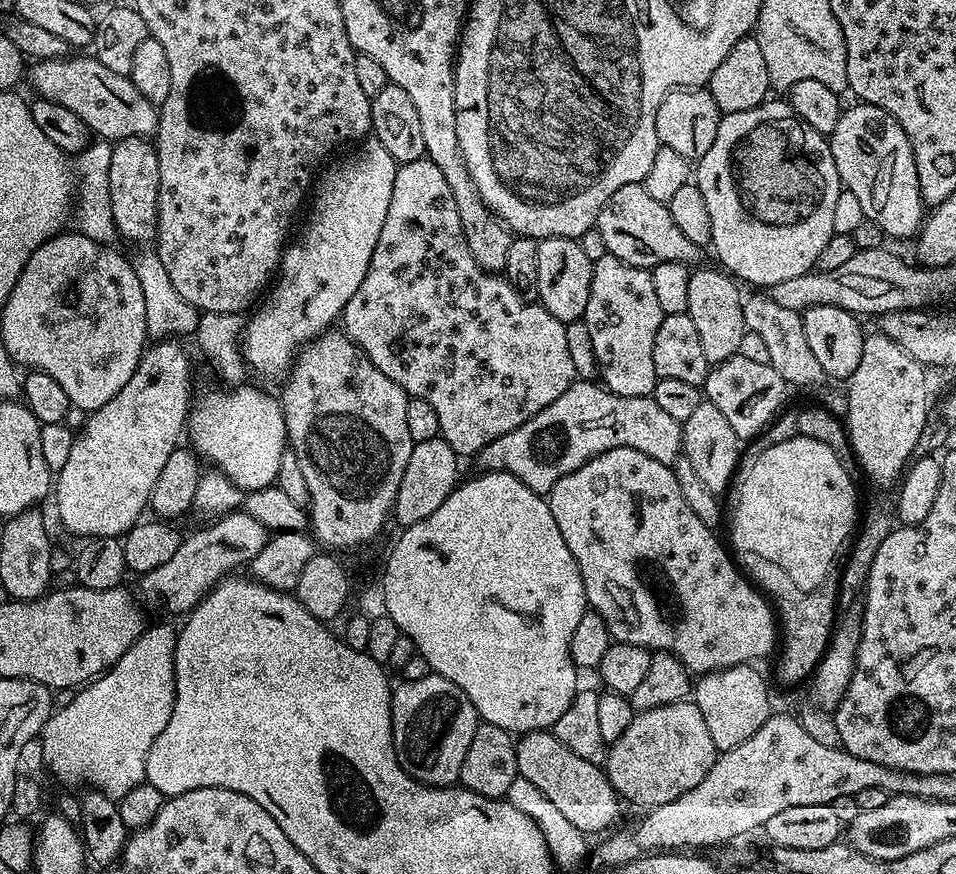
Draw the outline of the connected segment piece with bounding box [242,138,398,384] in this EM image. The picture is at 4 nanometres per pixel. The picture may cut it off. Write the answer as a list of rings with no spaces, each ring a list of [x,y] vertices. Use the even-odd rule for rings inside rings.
[[[375,138],[365,139],[357,148],[360,149],[357,152],[350,153],[337,168],[332,168],[325,174],[324,181],[320,184],[320,193],[317,194],[316,201],[312,204],[312,213],[308,216],[308,225],[301,230],[300,237],[293,244],[291,241],[285,247],[284,255],[280,257],[278,275],[275,277],[270,291],[263,297],[263,300],[265,298],[264,305],[262,305],[262,300],[259,307],[251,313],[253,316],[251,317],[249,315],[247,317],[242,339],[244,362],[247,364],[247,371],[252,376],[256,375],[258,379],[265,380],[268,384],[274,383],[275,380],[277,382],[283,381],[287,377],[298,353],[303,349],[304,345],[311,344],[312,341],[324,335],[325,332],[329,331],[335,325],[332,324],[335,320],[337,323],[343,317],[346,302],[350,302],[350,298],[354,298],[354,290],[358,290],[358,286],[362,286],[362,278],[366,278],[366,270],[370,266],[370,258],[374,254],[374,246],[378,246],[378,234],[382,234],[382,222],[386,222],[386,210],[390,210],[390,194],[394,190],[394,178],[396,177],[398,165],[394,158],[390,158],[390,154],[386,151],[386,146],[379,144]]]

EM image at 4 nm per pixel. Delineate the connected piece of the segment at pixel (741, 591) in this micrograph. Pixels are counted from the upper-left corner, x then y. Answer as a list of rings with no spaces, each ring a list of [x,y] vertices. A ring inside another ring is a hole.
[[[615,448],[600,456],[587,460],[578,470],[558,478],[554,486],[546,494],[550,514],[554,514],[554,522],[558,522],[558,531],[566,546],[570,546],[570,554],[574,554],[574,562],[578,562],[578,570],[582,574],[582,586],[586,590],[588,608],[598,613],[608,627],[608,633],[618,644],[642,646],[652,652],[669,652],[674,654],[686,666],[689,674],[711,674],[722,672],[725,668],[733,668],[739,664],[760,662],[763,656],[771,657],[778,648],[778,621],[774,608],[759,588],[755,587],[743,571],[736,569],[734,561],[728,557],[729,549],[716,541],[717,533],[690,510],[686,497],[682,494],[682,486],[678,486],[675,471],[662,462],[654,462],[650,454],[642,454],[642,450],[633,448]]]

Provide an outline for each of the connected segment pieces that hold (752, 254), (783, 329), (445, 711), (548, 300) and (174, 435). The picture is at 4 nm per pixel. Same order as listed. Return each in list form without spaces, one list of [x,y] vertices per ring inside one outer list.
[[[769,98],[764,103],[754,106],[754,110],[742,110],[738,114],[723,114],[718,122],[718,134],[714,134],[714,143],[694,168],[694,182],[698,190],[702,190],[702,198],[706,198],[706,206],[710,213],[710,230],[712,231],[711,251],[716,251],[719,263],[737,281],[748,284],[765,284],[771,286],[778,282],[786,282],[786,278],[798,278],[802,274],[813,271],[818,262],[818,254],[822,254],[826,242],[834,235],[834,205],[838,202],[838,194],[842,190],[840,175],[834,166],[831,143],[818,130],[811,128],[807,122],[788,103],[787,99]]]
[[[771,295],[747,297],[742,306],[742,318],[747,331],[759,334],[764,339],[770,353],[770,364],[778,374],[782,374],[785,384],[796,388],[812,388],[815,384],[823,385],[826,377],[818,358],[810,351],[804,333],[804,318],[801,313],[786,310],[786,306],[778,306]]]
[[[429,674],[426,678],[404,680],[392,690],[392,745],[398,762],[406,774],[410,774],[419,784],[429,784],[432,788],[451,788],[459,781],[462,762],[466,759],[466,750],[474,738],[474,730],[481,723],[476,714],[474,702],[446,678]]]
[[[550,238],[538,243],[538,282],[534,292],[545,312],[558,318],[565,326],[583,321],[586,302],[590,302],[593,257],[580,240]]]
[[[169,338],[156,343],[145,351],[138,370],[122,390],[106,406],[91,413],[81,432],[75,433],[76,441],[70,450],[69,461],[54,480],[54,500],[60,507],[60,520],[76,536],[123,537],[134,525],[141,523],[143,512],[148,508],[150,490],[166,466],[166,458],[181,443],[186,432],[188,414],[194,403],[192,396],[192,360],[183,343]]]

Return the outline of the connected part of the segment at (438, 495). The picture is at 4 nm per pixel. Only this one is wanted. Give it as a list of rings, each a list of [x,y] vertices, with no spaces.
[[[443,436],[426,438],[426,442],[418,442],[412,445],[410,450],[410,462],[406,462],[406,471],[402,473],[402,486],[398,486],[396,501],[393,502],[391,515],[400,523],[401,529],[414,526],[434,514],[442,506],[446,498],[461,483],[460,476],[461,457],[447,444]]]

